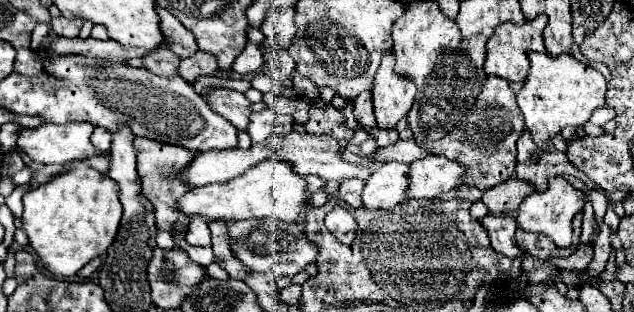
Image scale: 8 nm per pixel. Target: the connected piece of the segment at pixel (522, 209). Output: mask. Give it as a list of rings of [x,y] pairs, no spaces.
[[[553,177],[549,181],[549,189],[547,191],[531,193],[529,197],[525,197],[523,205],[519,205],[517,223],[525,231],[549,235],[559,247],[567,247],[567,245],[571,245],[571,219],[579,211],[583,211],[583,207],[585,207],[585,193],[575,189],[567,179]]]

